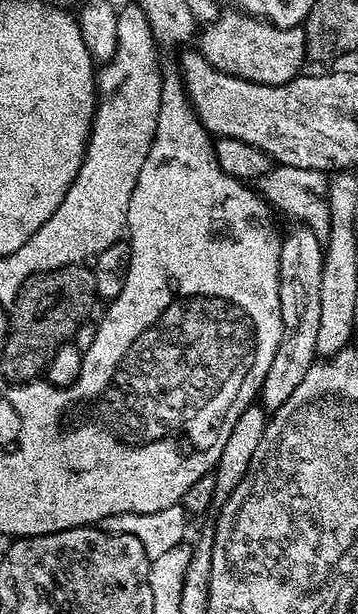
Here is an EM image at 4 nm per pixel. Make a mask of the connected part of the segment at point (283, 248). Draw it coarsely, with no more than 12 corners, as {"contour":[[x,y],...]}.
{"contour":[[293,226],[280,241],[282,337],[260,386],[286,405],[317,362],[321,238]]}

